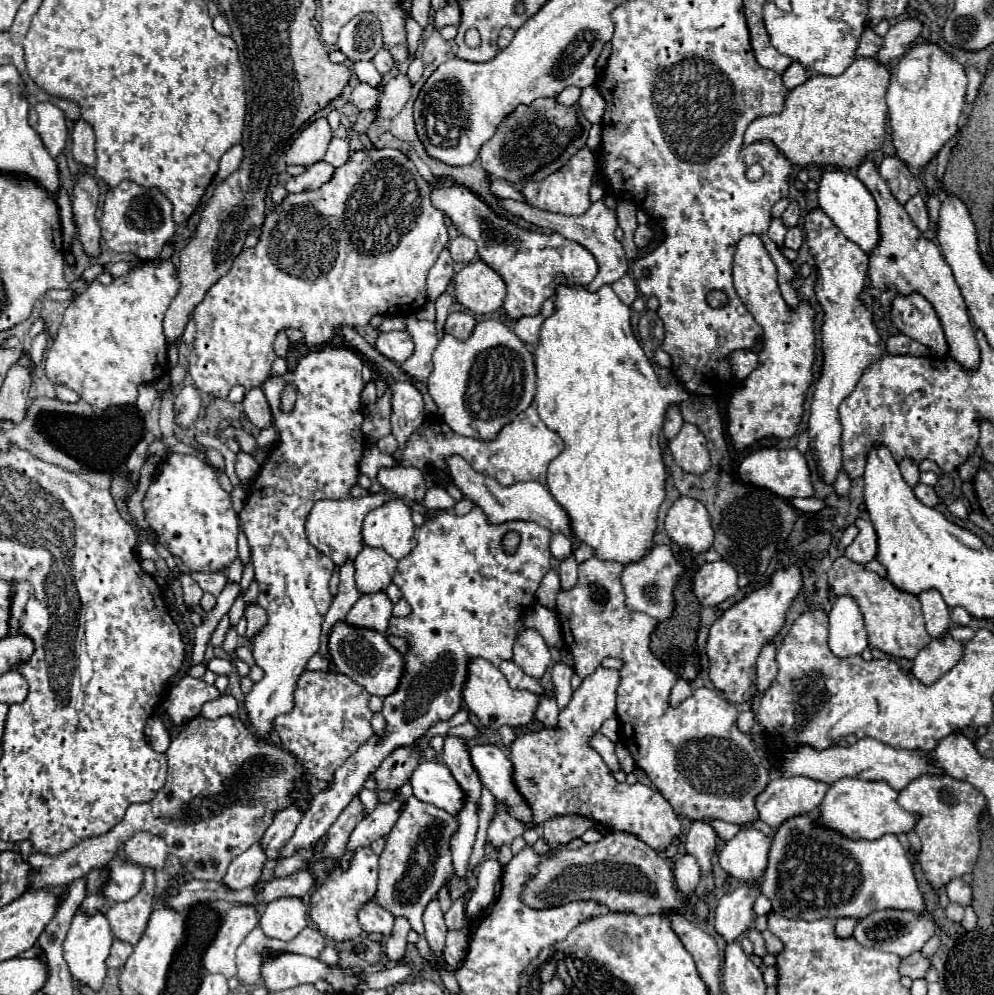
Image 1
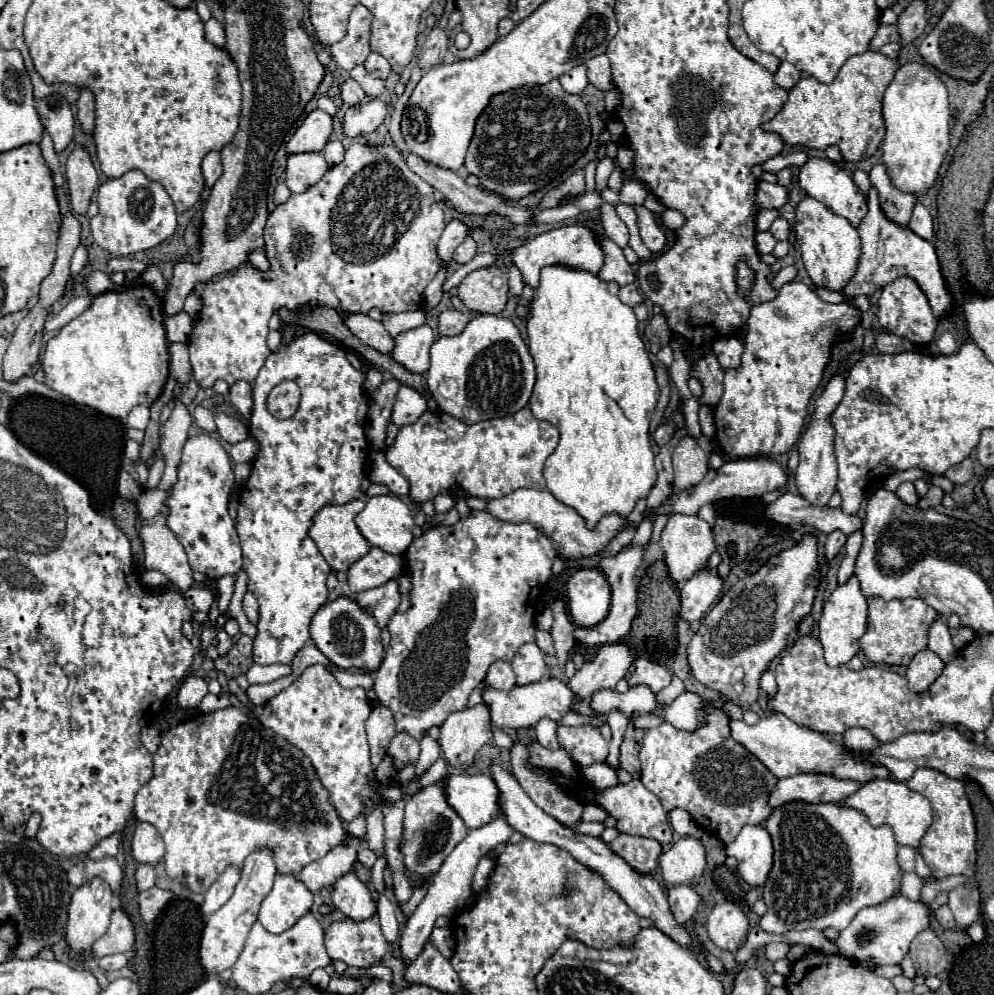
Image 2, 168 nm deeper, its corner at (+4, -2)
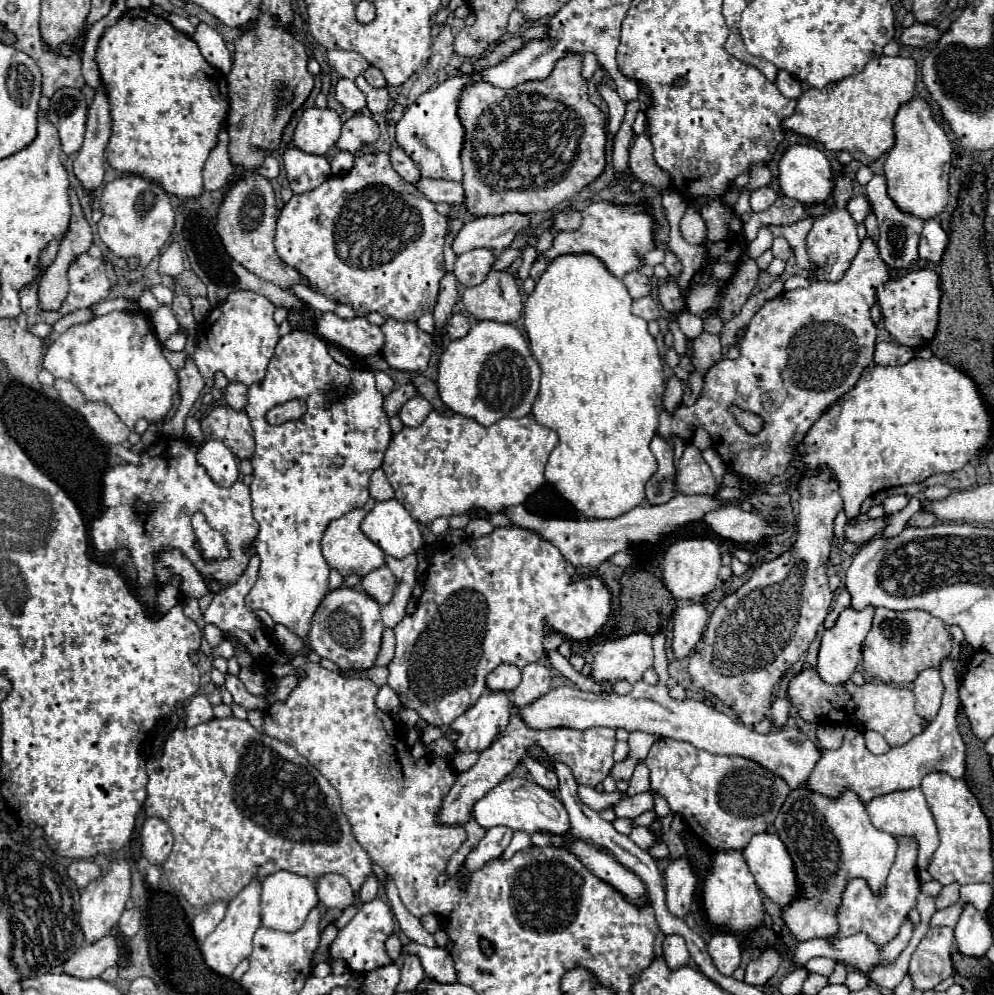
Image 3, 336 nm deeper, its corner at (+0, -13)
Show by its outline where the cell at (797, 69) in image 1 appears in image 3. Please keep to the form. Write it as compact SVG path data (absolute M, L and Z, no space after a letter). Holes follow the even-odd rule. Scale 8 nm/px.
M778 71L778 75L776 75L776 85L778 85L780 93L782 93L784 97L788 97L788 99L798 99L800 93L802 93L800 81L798 81L796 77L792 77L790 73L786 73L786 71Z

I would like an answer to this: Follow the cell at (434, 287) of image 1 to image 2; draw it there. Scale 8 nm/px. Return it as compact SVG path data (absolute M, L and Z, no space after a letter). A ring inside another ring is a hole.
M452 220L446 224L444 228L444 234L438 242L438 258L440 258L440 264L448 266L452 262L452 254L456 250L456 246L460 246L460 242L468 236L468 228L464 222L460 220Z

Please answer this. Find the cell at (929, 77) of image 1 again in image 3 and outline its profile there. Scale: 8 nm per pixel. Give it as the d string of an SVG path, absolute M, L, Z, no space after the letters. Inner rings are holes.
M918 97L900 107L894 119L894 131L896 145L888 151L884 163L888 195L900 211L910 213L922 221L932 219L944 211L950 199L948 173L952 159L952 143L946 137L944 129L932 119L930 105Z

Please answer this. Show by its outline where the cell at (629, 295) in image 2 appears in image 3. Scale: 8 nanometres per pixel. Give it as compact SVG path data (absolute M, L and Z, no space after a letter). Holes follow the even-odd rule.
M644 297L644 299L636 299L634 301L632 313L642 317L642 319L646 319L646 321L652 321L652 319L658 319L660 307L658 307L658 303L652 297Z

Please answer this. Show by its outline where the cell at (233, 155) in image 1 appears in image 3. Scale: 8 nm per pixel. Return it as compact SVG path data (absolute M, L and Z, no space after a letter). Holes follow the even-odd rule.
M224 123L218 131L216 147L210 151L210 157L204 165L204 189L208 191L220 189L228 181L228 177L234 173L234 165L228 155L228 141L230 137L228 137L228 129Z

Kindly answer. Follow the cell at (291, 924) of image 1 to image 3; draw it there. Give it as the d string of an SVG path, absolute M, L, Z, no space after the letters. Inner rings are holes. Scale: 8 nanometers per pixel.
M276 871L262 881L262 925L276 931L298 931L312 907L318 905L314 881L290 871Z

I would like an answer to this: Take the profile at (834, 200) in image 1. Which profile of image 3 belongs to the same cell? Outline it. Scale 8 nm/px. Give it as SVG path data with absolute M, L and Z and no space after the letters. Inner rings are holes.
M792 145L778 161L778 185L780 191L800 203L824 203L832 195L832 169L824 155L814 145Z

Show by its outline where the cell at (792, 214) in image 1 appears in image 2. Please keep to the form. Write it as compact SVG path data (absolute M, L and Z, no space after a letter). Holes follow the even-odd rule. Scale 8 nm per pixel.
M778 216L778 218L772 222L770 232L772 232L778 240L788 240L788 238L790 238L790 224L788 224L788 220L782 218L782 216Z

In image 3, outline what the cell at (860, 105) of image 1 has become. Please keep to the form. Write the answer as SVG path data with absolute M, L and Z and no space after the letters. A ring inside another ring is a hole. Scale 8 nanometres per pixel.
M878 57L862 73L830 83L824 89L808 89L798 97L798 107L782 125L822 143L830 151L848 151L860 163L880 157L894 147L894 117L898 109L912 101L916 89L916 61L912 57Z

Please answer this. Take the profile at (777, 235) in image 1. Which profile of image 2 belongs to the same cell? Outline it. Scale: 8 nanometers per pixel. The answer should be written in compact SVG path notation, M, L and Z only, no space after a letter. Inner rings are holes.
M758 232L756 234L756 248L760 248L760 254L770 254L776 246L776 238L770 232Z

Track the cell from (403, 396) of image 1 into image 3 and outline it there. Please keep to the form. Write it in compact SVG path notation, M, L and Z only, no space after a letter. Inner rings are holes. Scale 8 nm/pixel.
M416 395L416 397L412 397L410 401L406 401L406 403L402 405L402 409L400 409L400 419L402 419L402 423L408 425L408 427L418 427L418 425L428 417L430 411L432 411L432 405L430 405L424 397Z

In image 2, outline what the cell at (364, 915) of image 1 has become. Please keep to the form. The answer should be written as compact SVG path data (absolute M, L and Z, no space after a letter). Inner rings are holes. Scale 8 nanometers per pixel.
M354 872L344 874L334 886L332 886L332 902L334 906L348 918L362 922L372 918L378 912L376 900L372 898L370 888L356 878Z

